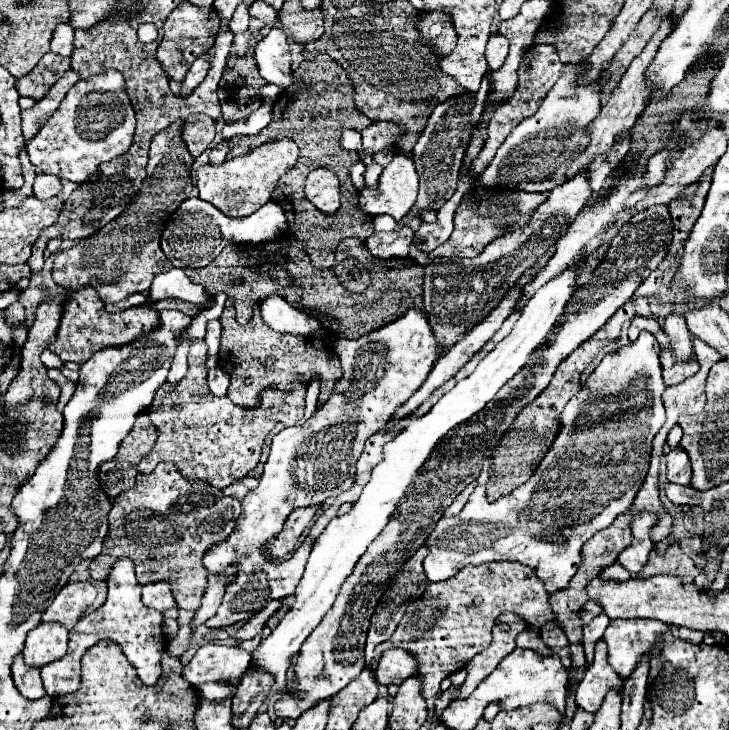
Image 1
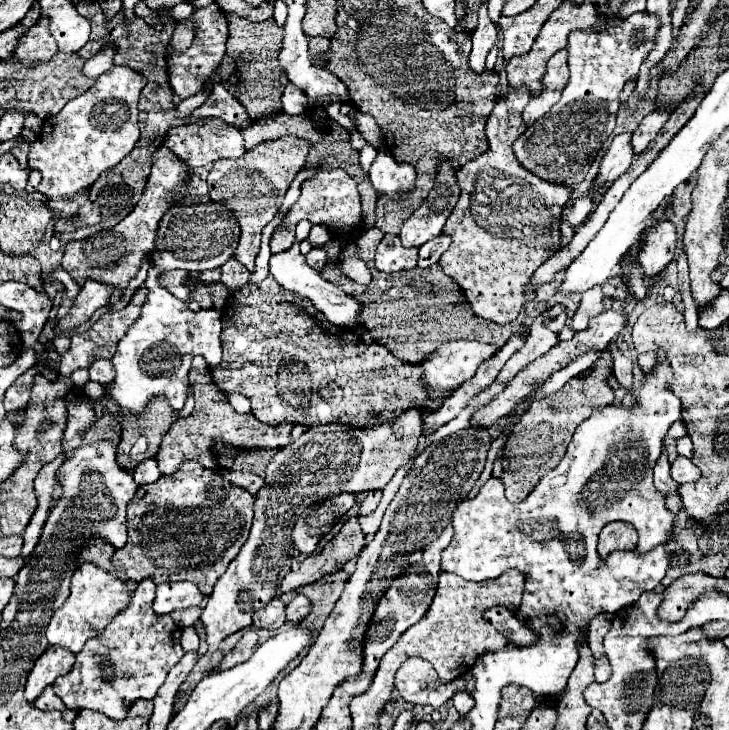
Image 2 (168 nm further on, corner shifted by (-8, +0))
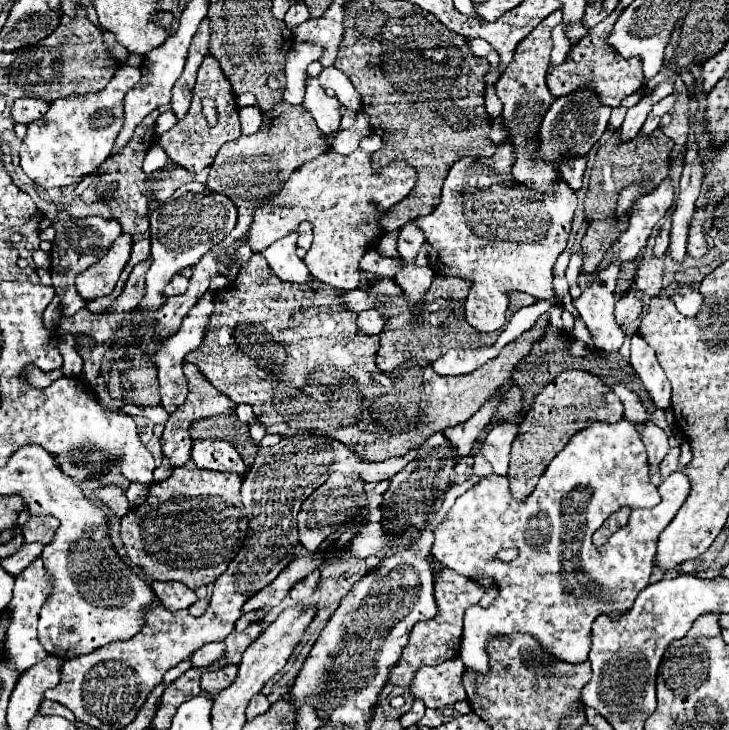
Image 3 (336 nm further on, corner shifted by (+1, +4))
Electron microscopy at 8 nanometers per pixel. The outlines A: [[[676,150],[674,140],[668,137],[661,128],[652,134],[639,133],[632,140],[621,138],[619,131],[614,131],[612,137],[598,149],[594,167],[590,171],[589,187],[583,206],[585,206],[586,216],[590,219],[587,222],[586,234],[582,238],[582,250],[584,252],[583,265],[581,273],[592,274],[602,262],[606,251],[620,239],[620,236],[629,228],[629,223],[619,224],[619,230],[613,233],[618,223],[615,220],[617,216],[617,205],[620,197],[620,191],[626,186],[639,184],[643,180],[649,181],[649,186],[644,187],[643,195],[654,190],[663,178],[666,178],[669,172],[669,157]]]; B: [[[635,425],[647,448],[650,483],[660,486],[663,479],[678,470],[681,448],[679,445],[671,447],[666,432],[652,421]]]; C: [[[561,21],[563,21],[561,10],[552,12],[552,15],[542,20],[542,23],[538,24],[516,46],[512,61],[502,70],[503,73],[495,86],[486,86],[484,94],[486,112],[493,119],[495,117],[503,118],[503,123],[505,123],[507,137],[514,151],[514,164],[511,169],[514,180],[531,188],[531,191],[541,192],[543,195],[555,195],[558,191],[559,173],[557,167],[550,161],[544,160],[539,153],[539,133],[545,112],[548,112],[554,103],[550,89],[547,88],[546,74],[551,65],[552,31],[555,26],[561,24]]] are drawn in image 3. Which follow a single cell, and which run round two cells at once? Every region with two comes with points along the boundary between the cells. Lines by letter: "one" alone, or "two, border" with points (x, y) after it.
A: one
B: two, border (671, 447), (659, 462), (659, 473), (662, 479)
C: two, border (495, 86), (495, 93), (502, 104), (501, 116)

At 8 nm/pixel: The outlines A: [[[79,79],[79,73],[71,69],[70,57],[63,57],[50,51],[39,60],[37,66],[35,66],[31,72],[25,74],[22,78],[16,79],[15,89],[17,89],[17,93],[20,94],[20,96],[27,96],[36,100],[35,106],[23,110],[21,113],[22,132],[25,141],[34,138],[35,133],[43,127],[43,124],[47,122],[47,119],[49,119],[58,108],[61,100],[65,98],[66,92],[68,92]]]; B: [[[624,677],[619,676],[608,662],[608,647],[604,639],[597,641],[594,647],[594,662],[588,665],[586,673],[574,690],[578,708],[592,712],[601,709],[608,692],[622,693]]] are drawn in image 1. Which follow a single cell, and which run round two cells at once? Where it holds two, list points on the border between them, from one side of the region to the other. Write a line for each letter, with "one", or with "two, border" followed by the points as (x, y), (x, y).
A: two, border (70, 69), (48, 90), (45, 97), (36, 101)
B: one

